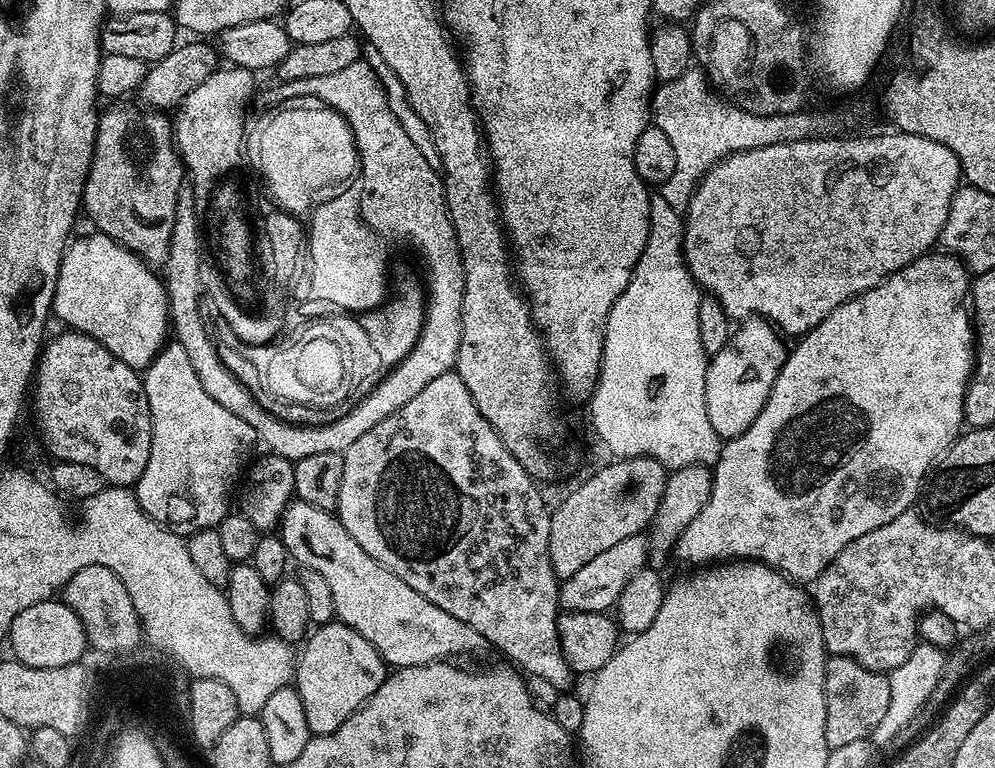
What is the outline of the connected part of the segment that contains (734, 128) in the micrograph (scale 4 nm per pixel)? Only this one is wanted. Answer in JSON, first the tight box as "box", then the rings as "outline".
{"box":[651,66,870,212],"outline":[[[690,66],[681,77],[663,81],[653,91],[651,121],[673,143],[675,156],[674,174],[659,185],[658,194],[682,212],[687,209],[705,172],[734,153],[792,141],[850,140],[869,133],[870,116],[860,104],[828,112],[808,111],[764,116],[746,111],[721,98],[702,68]]]}

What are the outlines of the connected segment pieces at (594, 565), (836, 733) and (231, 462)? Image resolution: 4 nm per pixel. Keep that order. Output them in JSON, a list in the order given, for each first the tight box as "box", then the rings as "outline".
[{"box":[559,535,649,612],"outline":[[[647,535],[622,538],[622,542],[610,546],[610,550],[598,554],[591,562],[586,562],[582,570],[570,574],[570,578],[561,583],[559,603],[569,612],[608,612],[615,609],[626,582],[630,582],[630,578],[634,578],[634,574],[648,563],[649,537]]]},{"box":[824,655,890,749],"outline":[[[829,655],[824,661],[824,697],[826,742],[833,749],[871,737],[874,726],[886,715],[886,706],[890,706],[890,682],[885,673],[870,670],[854,658]]]},{"box":[134,340,257,536],"outline":[[[175,340],[167,341],[159,354],[152,360],[150,366],[143,371],[142,379],[144,381],[144,389],[148,398],[148,405],[150,406],[151,414],[151,450],[150,459],[146,464],[142,476],[137,484],[134,486],[136,493],[136,501],[142,506],[142,510],[148,517],[150,517],[156,524],[162,525],[164,528],[170,529],[183,536],[189,536],[196,532],[201,532],[202,529],[215,528],[220,524],[222,518],[228,515],[230,505],[228,505],[228,498],[230,496],[230,484],[239,470],[242,462],[252,452],[254,446],[257,445],[256,431],[252,426],[247,425],[242,418],[235,417],[230,410],[224,408],[219,403],[214,401],[210,395],[206,394],[201,382],[198,379],[198,374],[194,373],[194,366],[191,365],[190,358],[187,357],[186,350],[183,349],[182,344]]]}]

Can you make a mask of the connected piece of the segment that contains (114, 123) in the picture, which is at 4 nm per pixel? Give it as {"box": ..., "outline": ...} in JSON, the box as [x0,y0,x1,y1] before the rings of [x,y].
{"box":[83,102,186,266],"outline":[[[120,102],[99,117],[96,143],[88,180],[84,183],[83,211],[96,223],[95,231],[117,240],[123,248],[140,257],[149,266],[163,265],[170,250],[170,234],[174,230],[178,190],[186,183],[186,169],[176,151],[174,124],[163,111],[135,108]]]}

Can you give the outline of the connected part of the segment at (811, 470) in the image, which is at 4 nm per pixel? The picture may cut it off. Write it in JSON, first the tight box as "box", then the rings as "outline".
{"box":[674,250,974,582],"outline":[[[943,250],[929,251],[927,254],[918,257],[914,262],[910,262],[902,270],[890,274],[878,286],[842,302],[842,306],[834,309],[826,319],[818,322],[818,326],[814,326],[810,331],[804,333],[793,344],[796,345],[793,348],[791,345],[782,370],[778,370],[778,378],[774,378],[774,386],[770,390],[770,398],[766,398],[766,406],[762,406],[762,414],[758,414],[758,418],[754,418],[752,425],[741,436],[734,436],[723,441],[718,462],[711,469],[712,493],[709,494],[709,500],[702,507],[701,513],[686,526],[685,532],[681,534],[674,547],[674,556],[677,556],[680,560],[685,560],[688,564],[696,564],[692,566],[712,566],[717,562],[731,561],[733,558],[737,560],[759,560],[761,564],[777,568],[789,580],[815,582],[822,574],[822,570],[826,570],[826,566],[830,566],[830,562],[834,562],[834,558],[838,558],[838,554],[842,554],[842,550],[847,544],[854,542],[854,538],[862,538],[862,534],[870,534],[870,530],[878,530],[878,526],[886,526],[886,522],[894,522],[894,518],[898,518],[898,514],[909,511],[915,505],[912,504],[915,500],[917,503],[922,492],[925,476],[931,472],[933,464],[944,455],[947,448],[955,442],[957,436],[961,435],[962,425],[964,424],[964,395],[968,389],[968,379],[972,376],[972,365],[974,363],[974,317],[970,311],[970,269],[956,256]]]}

